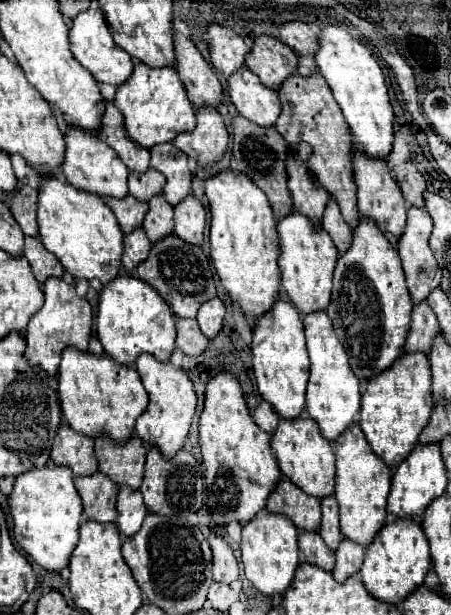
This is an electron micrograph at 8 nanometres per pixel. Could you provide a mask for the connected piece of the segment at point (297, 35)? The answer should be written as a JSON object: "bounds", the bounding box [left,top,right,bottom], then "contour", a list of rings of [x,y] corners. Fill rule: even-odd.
{"bounds":[280,21,318,77],"contour":[[[300,21],[286,23],[280,27],[280,39],[298,55],[298,73],[302,77],[318,71],[314,63],[314,51],[318,51],[318,33],[314,25],[308,27]]]}

